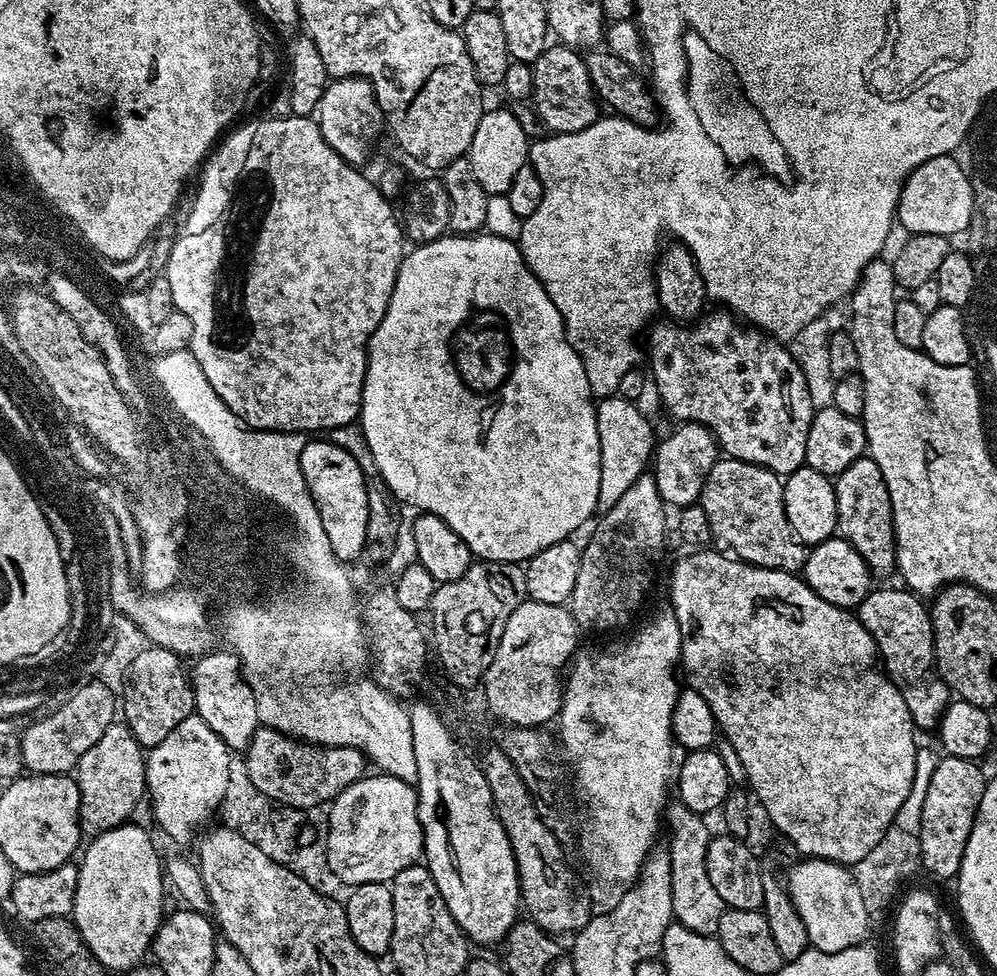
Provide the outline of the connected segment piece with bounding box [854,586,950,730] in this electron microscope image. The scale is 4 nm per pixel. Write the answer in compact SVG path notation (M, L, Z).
M873 587L867 598L857 604L854 615L860 619L862 626L866 626L868 633L874 638L876 651L882 661L883 671L889 680L893 680L906 698L906 710L910 710L910 718L915 722L917 729L935 729L943 718L944 712L950 703L950 693L944 684L944 679L936 673L934 657L932 655L932 613L929 605L915 592L909 592L907 587L879 588Z

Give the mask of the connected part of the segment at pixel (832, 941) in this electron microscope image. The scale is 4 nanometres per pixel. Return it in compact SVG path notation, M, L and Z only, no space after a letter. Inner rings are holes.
M797 859L797 864L786 872L786 885L790 898L809 935L809 945L820 952L841 952L863 944L869 938L870 915L862 900L853 873L845 865L829 860Z

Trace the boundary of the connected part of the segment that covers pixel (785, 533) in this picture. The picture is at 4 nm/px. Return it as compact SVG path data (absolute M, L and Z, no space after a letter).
M731 458L717 459L698 501L710 518L712 544L745 564L793 574L804 566L805 545L792 532L784 505L784 480L757 464Z

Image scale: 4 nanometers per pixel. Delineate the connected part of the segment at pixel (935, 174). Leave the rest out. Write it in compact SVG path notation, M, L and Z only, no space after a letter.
M955 155L930 158L930 162L922 162L922 166L910 174L896 207L899 227L901 224L905 233L938 234L955 238L959 232L964 234L969 231L975 206L972 183L965 165L963 168L956 159Z

